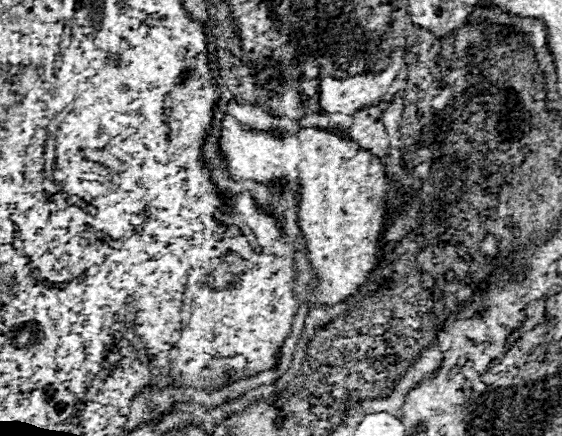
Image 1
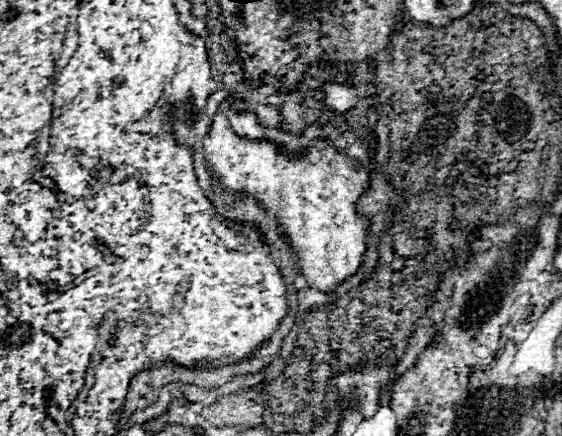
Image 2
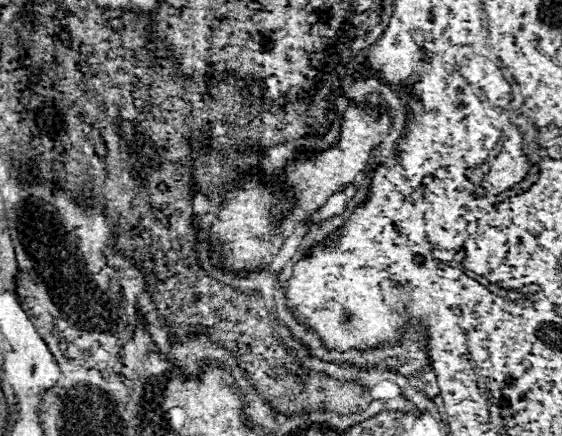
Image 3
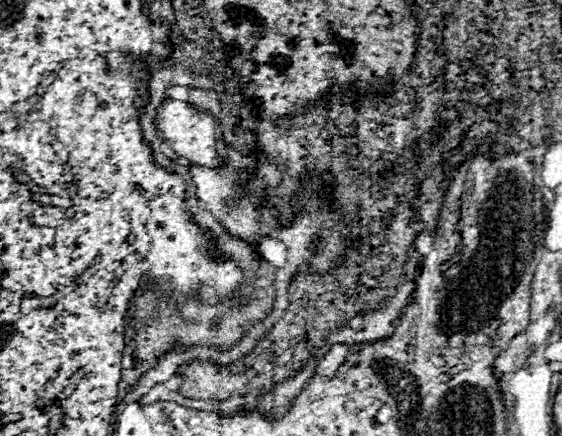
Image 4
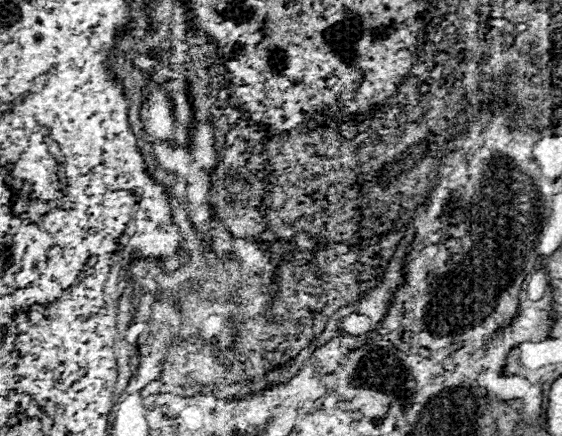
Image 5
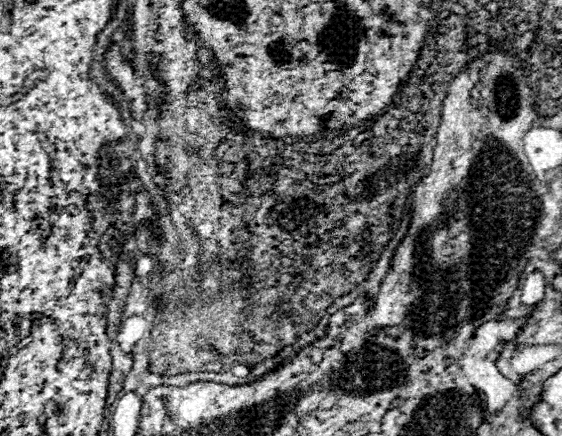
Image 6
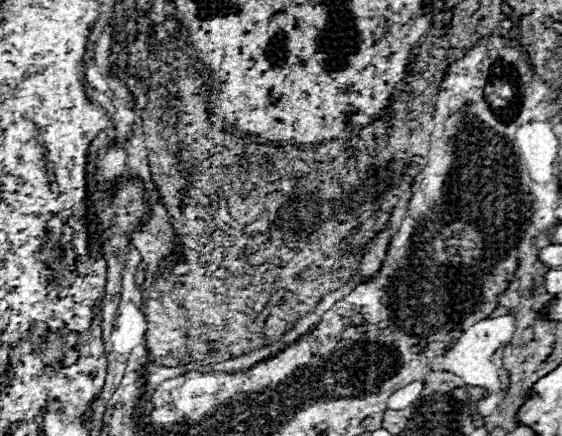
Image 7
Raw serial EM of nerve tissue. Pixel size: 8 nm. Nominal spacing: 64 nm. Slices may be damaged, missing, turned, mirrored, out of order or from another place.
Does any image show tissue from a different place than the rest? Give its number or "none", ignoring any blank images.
none

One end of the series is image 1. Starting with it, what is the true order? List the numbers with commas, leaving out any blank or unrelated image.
1, 2, 3, 4, 5, 6, 7

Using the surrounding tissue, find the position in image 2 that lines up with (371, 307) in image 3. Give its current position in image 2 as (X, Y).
(190, 307)

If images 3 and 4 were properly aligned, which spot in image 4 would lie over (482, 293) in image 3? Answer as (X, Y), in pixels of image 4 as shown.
(79, 293)

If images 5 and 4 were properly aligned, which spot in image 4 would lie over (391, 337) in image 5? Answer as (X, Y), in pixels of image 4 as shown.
(391, 337)

